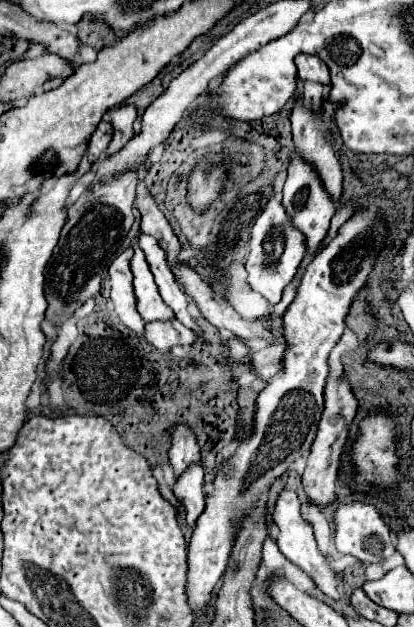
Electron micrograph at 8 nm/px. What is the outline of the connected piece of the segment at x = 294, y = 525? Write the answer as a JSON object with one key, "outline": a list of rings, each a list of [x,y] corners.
{"outline":[[[291,490],[281,492],[281,496],[277,498],[275,512],[273,512],[273,522],[281,530],[281,540],[277,540],[277,544],[279,544],[279,550],[285,554],[285,558],[289,558],[293,564],[297,564],[307,574],[311,574],[311,578],[317,582],[319,590],[323,590],[327,596],[331,596],[331,598],[337,600],[339,598],[341,574],[337,570],[333,570],[329,558],[319,552],[315,536],[313,536],[313,526],[301,516],[301,500],[299,500],[297,492],[291,492]]]}

